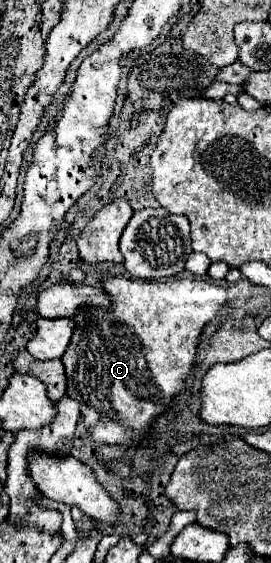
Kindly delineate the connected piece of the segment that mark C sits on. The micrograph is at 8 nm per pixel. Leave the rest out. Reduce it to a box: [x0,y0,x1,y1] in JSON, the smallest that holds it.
[61,274,227,446]

